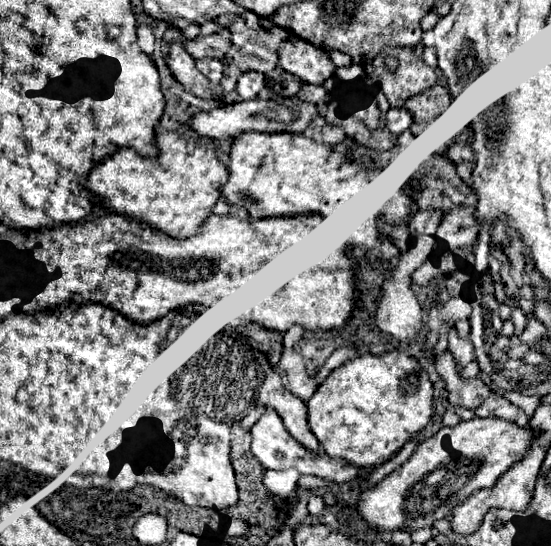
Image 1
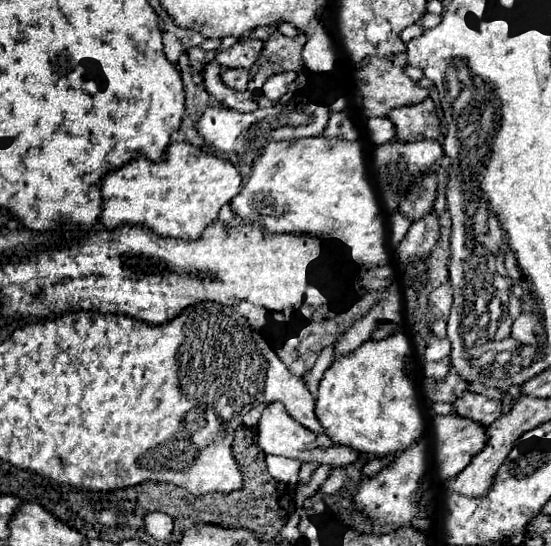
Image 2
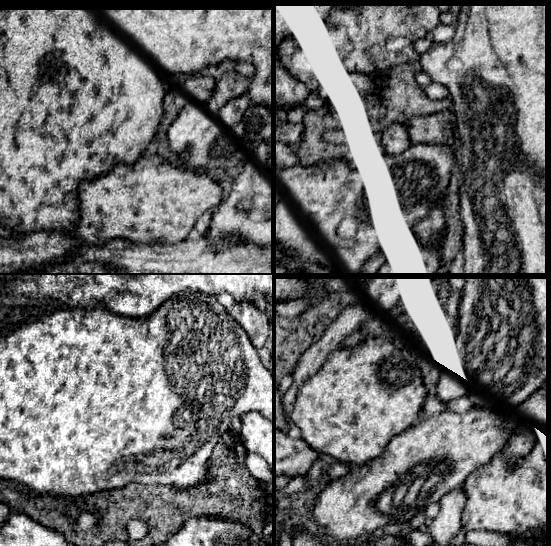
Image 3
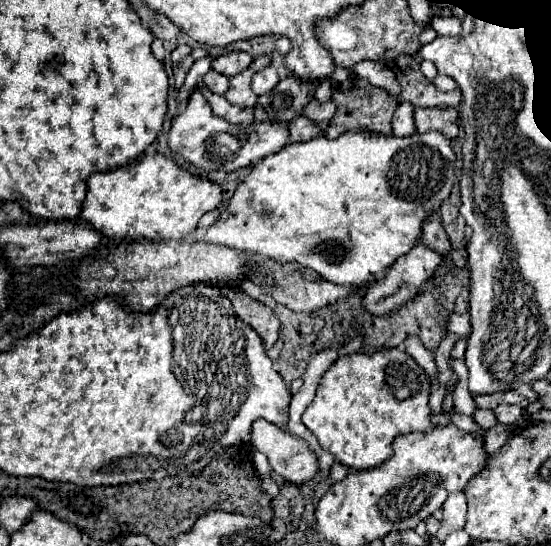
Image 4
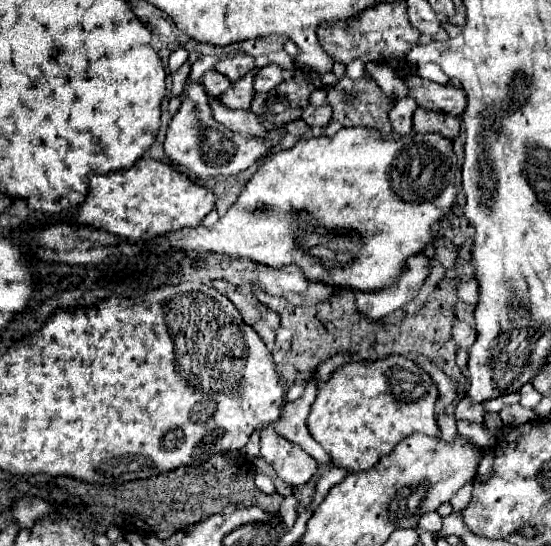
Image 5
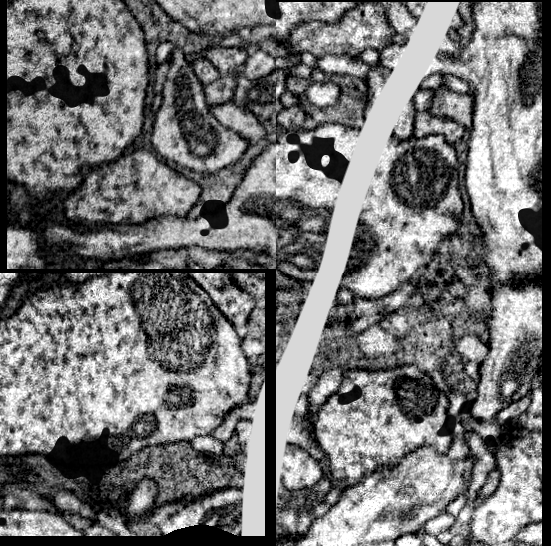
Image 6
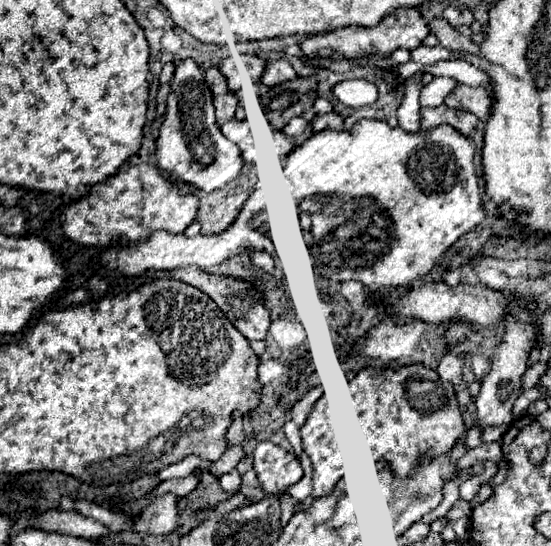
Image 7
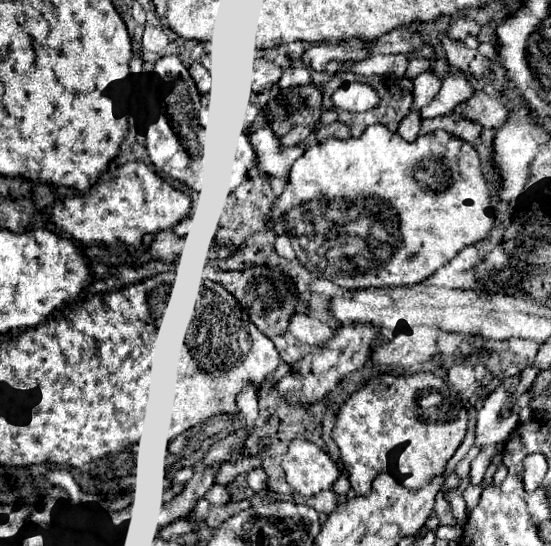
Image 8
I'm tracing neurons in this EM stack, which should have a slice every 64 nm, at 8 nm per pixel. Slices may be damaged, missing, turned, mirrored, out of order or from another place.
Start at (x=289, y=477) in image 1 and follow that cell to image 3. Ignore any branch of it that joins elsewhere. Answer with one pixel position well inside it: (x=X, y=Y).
(x=255, y=463)

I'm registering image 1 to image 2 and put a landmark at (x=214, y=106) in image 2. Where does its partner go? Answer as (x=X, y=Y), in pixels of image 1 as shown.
(x=190, y=98)

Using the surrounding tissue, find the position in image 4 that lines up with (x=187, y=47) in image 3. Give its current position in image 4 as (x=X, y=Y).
(x=220, y=17)

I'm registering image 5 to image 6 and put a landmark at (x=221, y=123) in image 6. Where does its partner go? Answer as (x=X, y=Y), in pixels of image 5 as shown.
(x=232, y=133)

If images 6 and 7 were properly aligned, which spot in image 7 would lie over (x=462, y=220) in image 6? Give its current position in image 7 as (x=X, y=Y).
(x=473, y=211)

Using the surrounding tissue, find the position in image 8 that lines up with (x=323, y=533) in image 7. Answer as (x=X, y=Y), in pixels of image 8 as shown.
(x=359, y=531)

